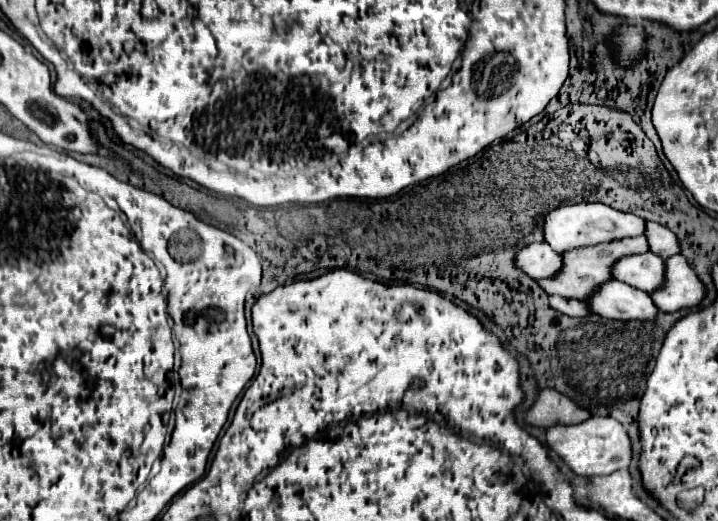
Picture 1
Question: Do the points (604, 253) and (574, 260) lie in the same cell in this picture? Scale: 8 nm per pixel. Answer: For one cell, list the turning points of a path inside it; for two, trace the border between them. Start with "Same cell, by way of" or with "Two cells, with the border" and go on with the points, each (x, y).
Same cell, by way of (591, 261)

